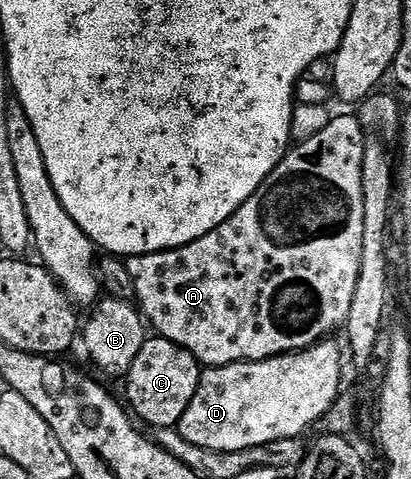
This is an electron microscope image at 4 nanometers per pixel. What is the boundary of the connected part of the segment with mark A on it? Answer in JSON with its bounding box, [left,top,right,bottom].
[126,116,367,367]

